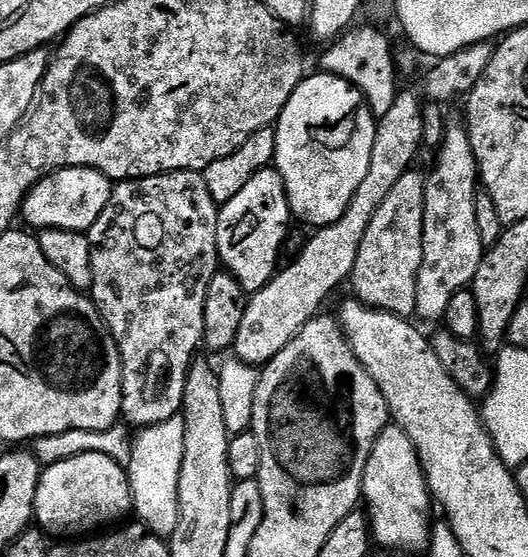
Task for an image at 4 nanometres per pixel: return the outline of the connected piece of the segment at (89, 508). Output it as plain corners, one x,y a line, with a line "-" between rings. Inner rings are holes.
86,452
43,467
36,489
34,518
39,529
48,536
57,534
60,540
88,536
101,528
123,523
127,519
124,517
131,515
133,510
132,485
128,483
127,469
102,452

